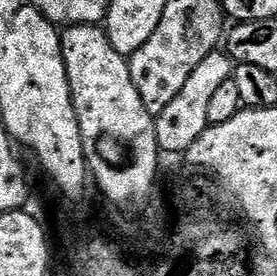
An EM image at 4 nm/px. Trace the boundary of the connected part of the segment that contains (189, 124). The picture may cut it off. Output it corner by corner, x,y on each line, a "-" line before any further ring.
217,51
206,55
206,59
202,59
202,63
198,63
197,69
190,74
190,80
183,85
182,91
178,91
177,97
166,106
166,111
155,114
156,138
161,154
184,155
190,147
194,147
198,135
208,129
211,99
222,83
232,80
233,68
234,62
227,52

